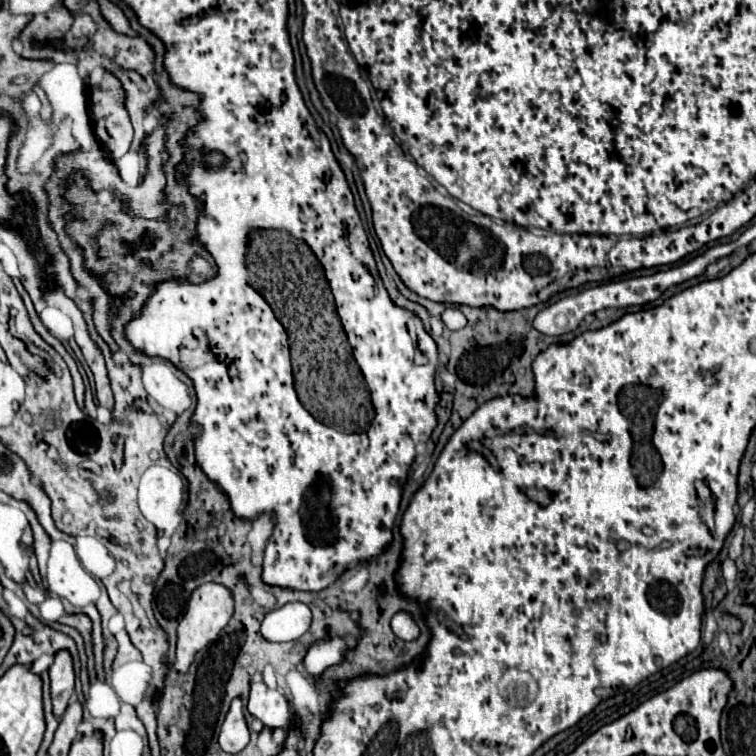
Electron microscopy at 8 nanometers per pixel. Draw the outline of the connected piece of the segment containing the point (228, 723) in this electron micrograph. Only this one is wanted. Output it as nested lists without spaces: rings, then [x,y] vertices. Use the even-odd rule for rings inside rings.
[[[235,699],[221,725],[219,745],[221,745],[221,749],[232,755],[242,751],[250,741],[250,731],[244,717],[245,710],[245,702]]]

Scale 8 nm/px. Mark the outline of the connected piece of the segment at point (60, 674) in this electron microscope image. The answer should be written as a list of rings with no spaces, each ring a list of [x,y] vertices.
[[[59,651],[59,655],[55,655],[53,665],[49,667],[49,677],[51,677],[53,715],[61,717],[69,705],[69,699],[73,695],[73,683],[75,683],[73,661],[71,655],[67,655],[67,651]]]

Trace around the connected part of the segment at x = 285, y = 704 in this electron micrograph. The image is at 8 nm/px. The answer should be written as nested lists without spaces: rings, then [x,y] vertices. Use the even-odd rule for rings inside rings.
[[[251,681],[247,711],[257,717],[267,729],[289,727],[293,719],[293,709],[287,697],[275,689],[269,689],[265,683]]]

